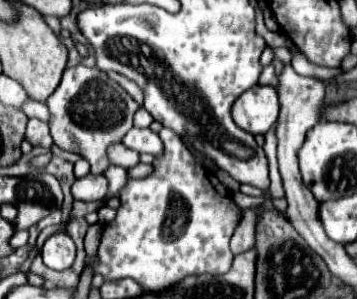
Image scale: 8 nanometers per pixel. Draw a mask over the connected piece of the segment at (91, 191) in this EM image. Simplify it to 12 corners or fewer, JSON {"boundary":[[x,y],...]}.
{"boundary":[[86,175],[72,185],[74,199],[98,201],[108,193],[104,175]]}

